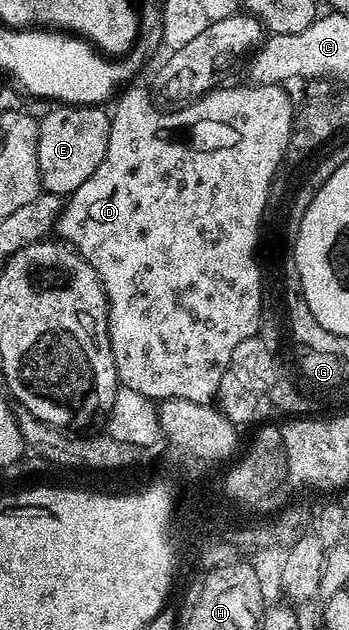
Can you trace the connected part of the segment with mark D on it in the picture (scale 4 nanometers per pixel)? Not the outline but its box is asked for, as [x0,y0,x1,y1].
[54,84,292,405]

